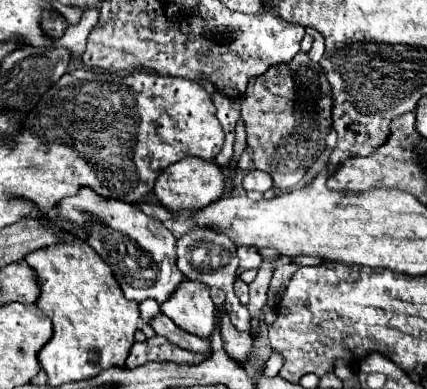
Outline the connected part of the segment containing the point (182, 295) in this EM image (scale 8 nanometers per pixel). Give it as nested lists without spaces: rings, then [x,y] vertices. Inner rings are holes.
[[[184,279],[160,309],[180,329],[198,337],[208,339],[214,329],[214,303],[210,299],[210,289],[204,287],[204,283]]]

